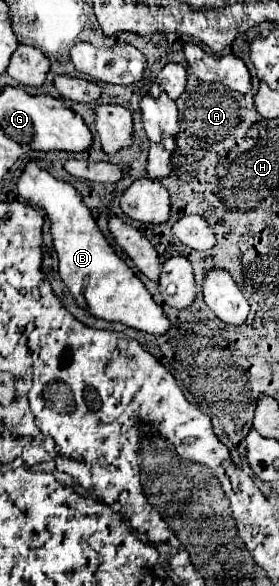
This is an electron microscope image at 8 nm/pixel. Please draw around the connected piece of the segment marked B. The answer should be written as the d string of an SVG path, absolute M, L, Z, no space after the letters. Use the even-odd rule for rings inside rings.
M31 161L19 177L17 191L29 205L35 205L47 213L51 221L51 237L59 257L59 275L79 307L83 307L97 319L117 321L151 335L163 335L171 329L171 323L165 317L163 309L153 301L153 297L137 279L137 275L129 269L129 265L107 243L89 207L83 203L79 191L73 185L55 179L51 173L39 169ZM83 279L89 281L85 289Z

